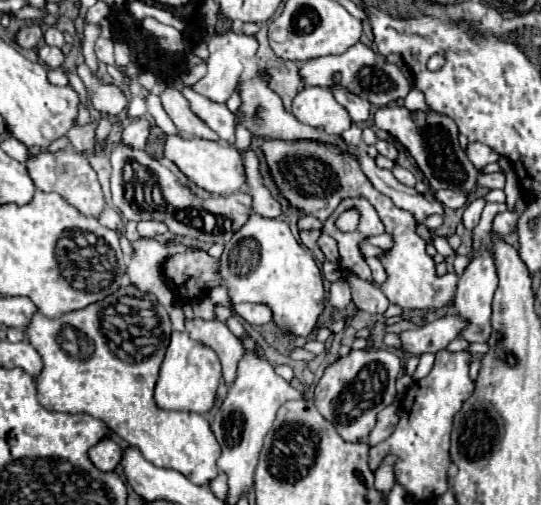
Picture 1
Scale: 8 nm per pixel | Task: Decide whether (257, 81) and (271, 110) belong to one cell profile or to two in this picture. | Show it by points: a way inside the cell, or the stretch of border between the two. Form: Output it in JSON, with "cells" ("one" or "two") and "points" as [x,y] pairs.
{"cells":"one","points":[[263,97]]}

